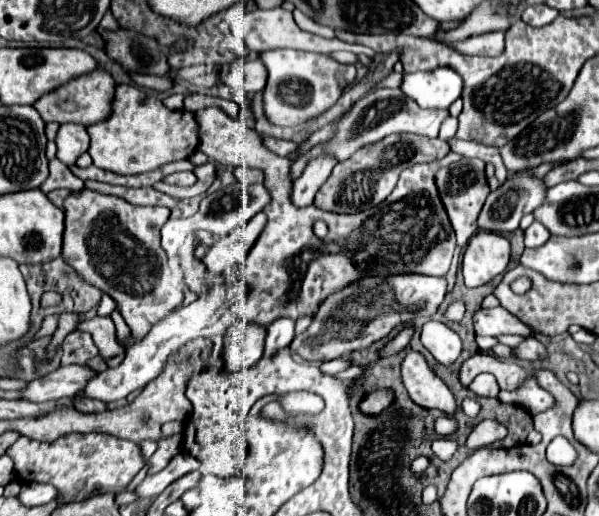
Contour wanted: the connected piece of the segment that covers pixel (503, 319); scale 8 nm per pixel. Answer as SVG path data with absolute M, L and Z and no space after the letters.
M504 307L479 309L474 315L474 329L476 329L476 335L490 335L490 337L498 337L498 335L530 337L534 335L532 327L528 327L518 317L512 317L512 313L506 311Z

